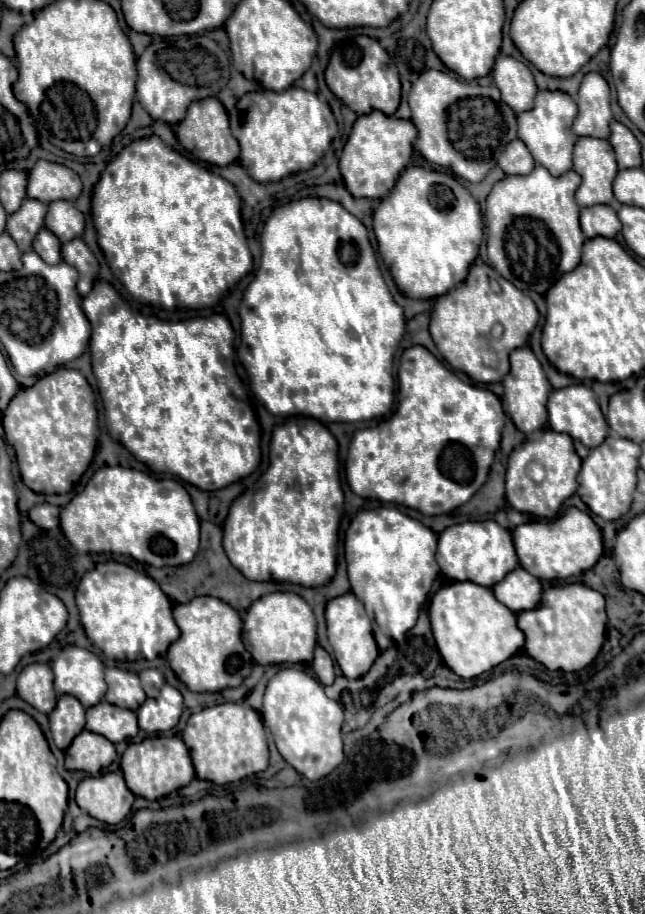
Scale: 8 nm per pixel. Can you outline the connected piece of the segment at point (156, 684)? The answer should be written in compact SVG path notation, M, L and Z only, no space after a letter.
M144 669L140 671L140 681L148 697L156 697L160 687L164 685L164 675L158 669Z

